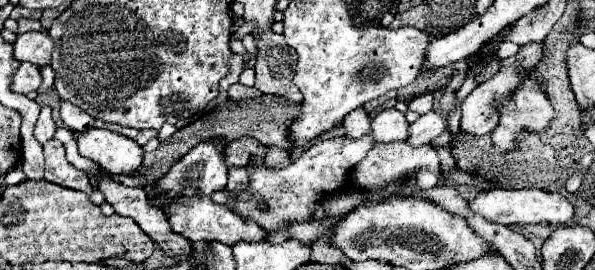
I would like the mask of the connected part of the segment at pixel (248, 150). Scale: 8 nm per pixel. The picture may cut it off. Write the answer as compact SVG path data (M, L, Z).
M238 138L228 142L226 146L228 168L260 164L262 158L264 158L264 144L260 144L260 140L256 138Z

